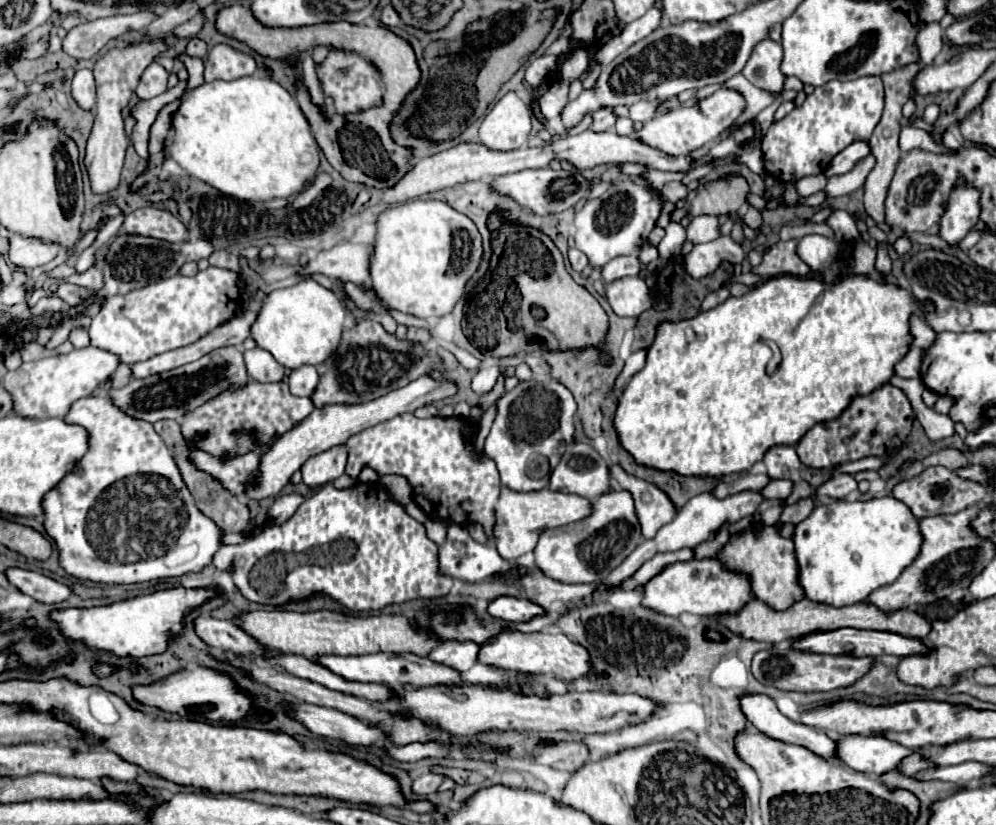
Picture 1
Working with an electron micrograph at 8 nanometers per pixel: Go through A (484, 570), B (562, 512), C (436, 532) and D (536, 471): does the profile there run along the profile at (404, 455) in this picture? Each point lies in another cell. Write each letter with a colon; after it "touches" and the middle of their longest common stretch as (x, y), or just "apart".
A: touches (454, 524)
B: touches (495, 514)
C: touches (438, 519)
D: touches (495, 466)

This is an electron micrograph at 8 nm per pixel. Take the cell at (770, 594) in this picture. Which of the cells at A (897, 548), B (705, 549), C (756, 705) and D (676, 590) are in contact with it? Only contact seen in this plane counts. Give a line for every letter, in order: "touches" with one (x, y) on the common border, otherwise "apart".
A: touches (797, 568)
B: touches (723, 545)
C: apart
D: touches (737, 572)

